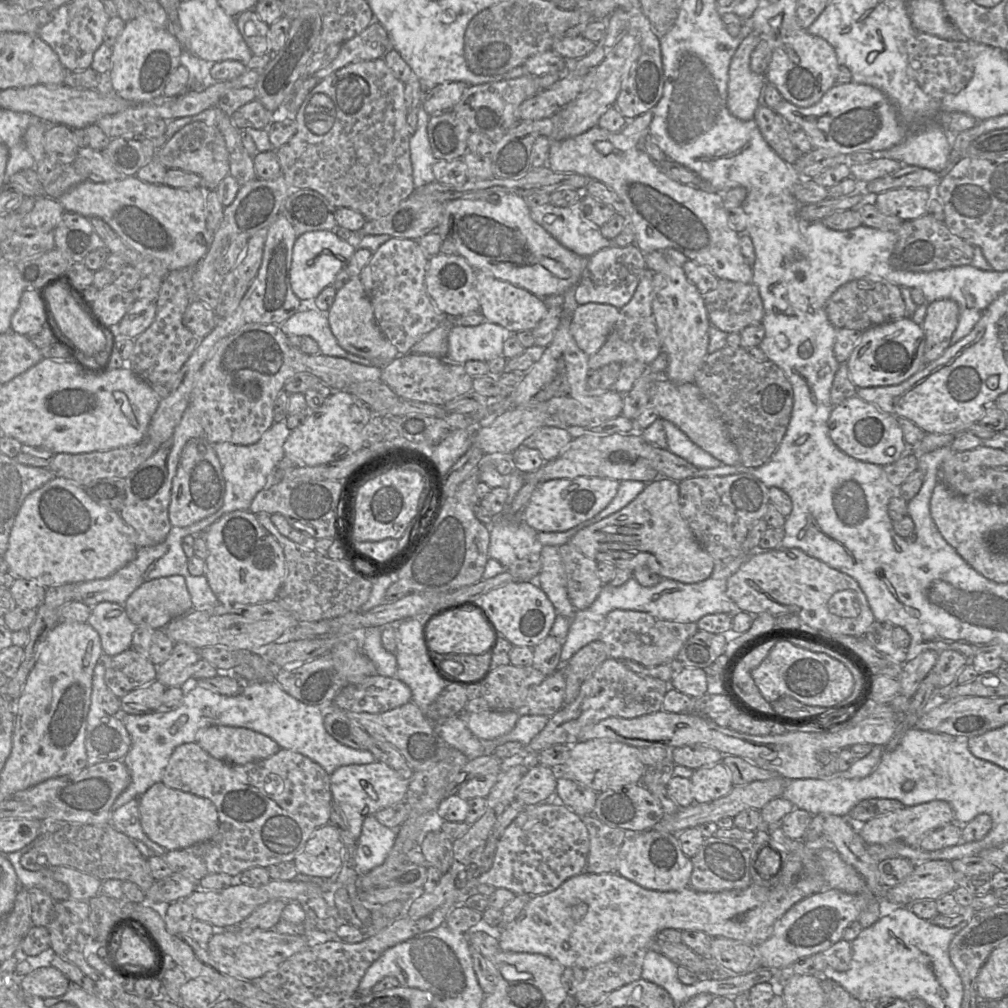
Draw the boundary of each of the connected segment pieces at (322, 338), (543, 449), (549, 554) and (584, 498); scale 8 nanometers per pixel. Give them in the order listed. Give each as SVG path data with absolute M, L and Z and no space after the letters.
M314 307L298 310L279 327L286 335L310 336L318 343L321 354L345 358L368 367L382 368L385 366L383 363L372 362L344 350L330 329L327 312L321 312Z
M542 426L522 445L538 450L546 462L558 457L573 438L573 433L567 428Z
M547 545L540 549L541 570L535 582L553 604L557 615L571 620L577 610L567 594L566 574L558 547Z
M599 477L560 478L542 482L525 505L523 522L536 532L567 531L601 512L615 497L619 482Z

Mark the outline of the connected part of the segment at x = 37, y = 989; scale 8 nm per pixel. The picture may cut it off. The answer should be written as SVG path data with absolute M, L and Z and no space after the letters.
M53 966L38 967L21 978L21 989L27 997L55 998L64 995L70 980Z

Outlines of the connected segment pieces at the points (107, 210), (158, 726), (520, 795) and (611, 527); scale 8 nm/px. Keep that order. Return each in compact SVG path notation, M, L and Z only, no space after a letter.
M125 176L120 180L116 180L112 182L104 182L104 183L91 182L85 180L80 184L72 187L70 190L64 193L58 200L66 212L77 213L84 217L87 217L88 219L92 217L97 217L102 219L112 228L112 230L125 244L132 247L134 250L136 250L137 252L143 255L147 255L159 259L167 267L168 271L172 271L172 270L188 268L188 267L195 267L201 261L201 259L206 255L206 253L208 252L211 246L214 233L208 230L206 224L205 196L206 196L206 191L203 190L202 188L173 188L170 186L166 186L164 184L158 185L158 184L146 183L138 179L136 176Z
M276 681L244 684L239 694L225 696L200 685L193 686L185 693L178 707L160 708L149 714L120 714L121 721L131 737L131 747L123 759L129 770L131 781L126 790L116 799L111 807L113 813L129 801L139 798L154 784L162 781L165 767L176 747L196 741L199 729L212 725L242 727L264 734L273 739L281 749L300 753L319 764L330 776L339 767L352 764L370 764L375 760L368 750L356 750L339 743L324 728L323 718L328 708L307 705L286 693Z
M543 765L528 769L515 791L515 801L533 806L555 796L558 773Z
M669 478L647 483L644 490L628 505L579 530L568 543L597 562L608 562L630 571L648 569L662 578L685 584L706 580L715 565L681 514L679 482Z

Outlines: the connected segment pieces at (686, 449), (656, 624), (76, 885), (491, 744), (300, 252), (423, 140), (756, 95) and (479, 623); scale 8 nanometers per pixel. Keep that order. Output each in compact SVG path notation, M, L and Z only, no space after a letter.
M668 420L662 421L667 449L698 468L716 468L724 465L721 461L692 442L678 427Z
M613 610L606 616L605 627L599 640L606 645L609 658L632 660L644 666L658 666L673 660L683 644L698 629L694 622L679 623L660 620L646 612Z
M66 866L53 868L53 879L68 887L72 900L89 901L100 893L103 881L98 878Z
M541 715L520 716L515 727L507 734L485 743L485 755L491 755L492 751L507 742L519 742L526 746L546 726L549 717Z
M332 231L306 232L297 237L292 253L290 283L295 295L304 301L313 301L317 295L332 284L337 273L345 268L356 249L340 239Z
M422 105L418 109L417 128L410 138L410 159L415 188L435 182L433 165L436 161L428 139L427 125L430 116Z
M752 30L739 44L729 65L727 107L729 112L740 120L754 120L756 109L761 104L761 93L767 84L764 74L755 73L750 68L751 54L760 40L759 35Z
M448 610L430 617L424 625L426 648L448 654L480 655L487 652L493 634L476 611Z

